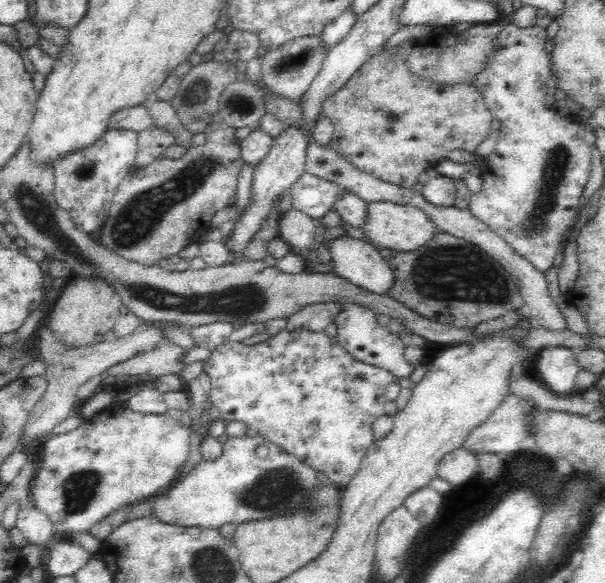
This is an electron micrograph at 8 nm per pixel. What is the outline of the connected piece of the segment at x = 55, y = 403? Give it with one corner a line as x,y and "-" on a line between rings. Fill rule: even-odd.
42,322
42,326
34,332
34,342
36,342
34,346
36,346
37,358
46,365
47,371
44,377
47,382
47,389
42,400
35,404
25,427
24,437
20,440
17,448
19,449
23,444
32,442
38,437
51,434
60,422
73,415
81,405
76,396
78,388
82,384
86,384
90,378
98,376
114,364
125,362
140,353
153,350
164,340
164,332
162,333
155,324
154,326
140,327
118,340
110,337
109,340
93,346
66,349
60,342
57,342
57,337
49,330
49,324

